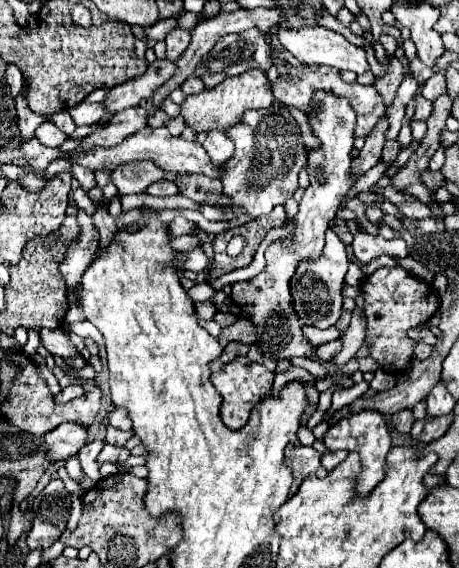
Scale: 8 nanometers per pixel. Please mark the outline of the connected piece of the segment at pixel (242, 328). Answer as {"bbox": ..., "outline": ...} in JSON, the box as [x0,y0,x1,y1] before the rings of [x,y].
{"bbox":[217,319,251,347],"outline":[[[239,319],[239,323],[233,323],[231,327],[225,327],[217,341],[225,347],[231,341],[239,341],[245,345],[251,345],[251,325],[245,319]]]}

